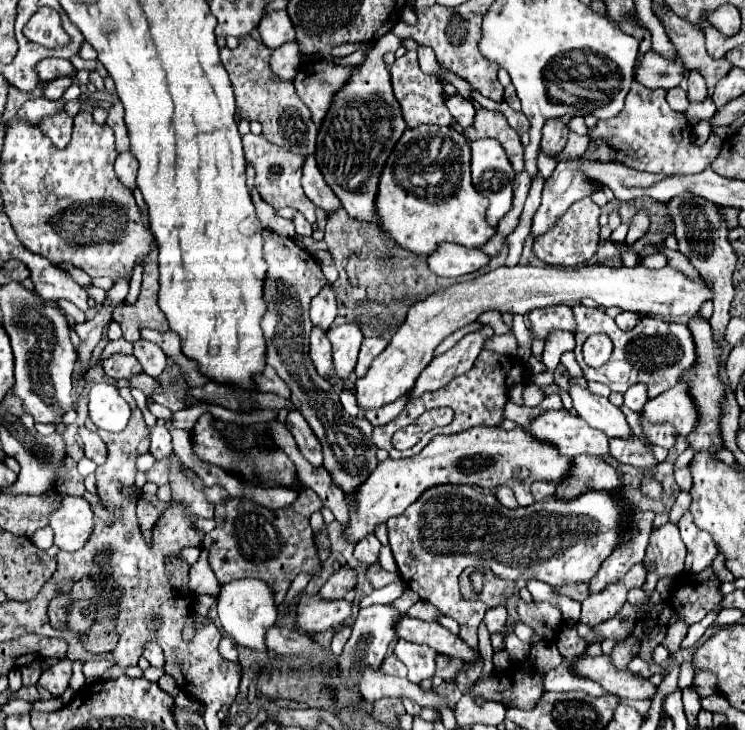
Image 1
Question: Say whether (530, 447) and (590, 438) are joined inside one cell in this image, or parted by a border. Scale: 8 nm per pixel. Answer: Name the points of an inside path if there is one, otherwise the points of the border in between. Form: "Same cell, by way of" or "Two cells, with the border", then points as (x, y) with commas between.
Two cells, with the border (526, 428), (535, 438), (553, 443), (562, 455), (570, 456), (574, 459)

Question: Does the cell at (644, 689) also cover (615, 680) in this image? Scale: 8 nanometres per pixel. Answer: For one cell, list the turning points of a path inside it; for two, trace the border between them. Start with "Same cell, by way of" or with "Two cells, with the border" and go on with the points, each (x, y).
Same cell, by way of (630, 685)

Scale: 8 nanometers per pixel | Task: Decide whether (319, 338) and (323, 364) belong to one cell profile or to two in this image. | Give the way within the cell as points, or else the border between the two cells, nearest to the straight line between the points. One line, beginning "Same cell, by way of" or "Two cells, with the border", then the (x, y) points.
Same cell, by way of (318, 350)

